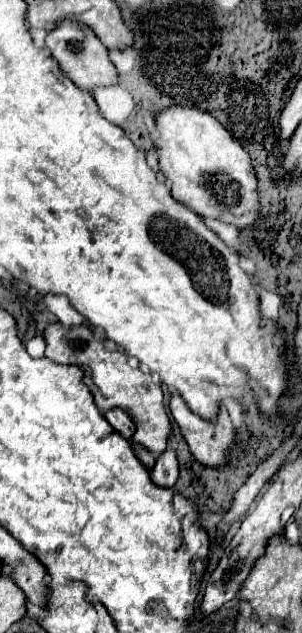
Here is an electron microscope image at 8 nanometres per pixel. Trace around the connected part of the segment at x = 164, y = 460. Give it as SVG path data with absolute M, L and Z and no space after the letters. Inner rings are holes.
M168 449L166 453L162 453L156 459L154 469L150 471L152 481L160 487L174 487L176 479L178 479L178 461L176 461L176 453L172 449Z

